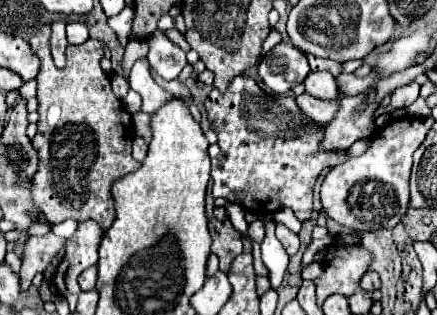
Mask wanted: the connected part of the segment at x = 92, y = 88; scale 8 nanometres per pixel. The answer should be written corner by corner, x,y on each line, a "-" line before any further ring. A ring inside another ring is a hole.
47,23
30,38
30,46
42,62
40,72
36,76
40,122
38,134
32,140
34,148
38,150
40,164
32,178
32,200
50,224
58,224
68,218
74,218
78,224
84,220
96,220
102,232
106,232
114,220
114,200
110,196
112,182
140,168
140,162
132,158
132,114
126,112
124,104
114,96
110,88
110,76
104,74
100,68
100,60
104,58
104,44
100,40
86,40
80,46
68,46
68,62
62,70
58,70
51,54
50,37
51,24
-
64,182
68,182
70,190
62,188

